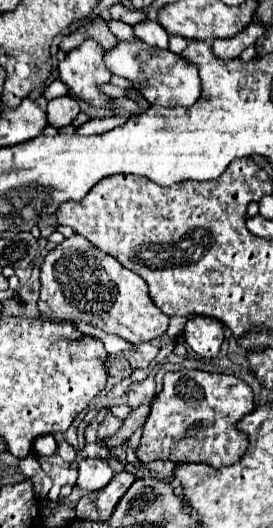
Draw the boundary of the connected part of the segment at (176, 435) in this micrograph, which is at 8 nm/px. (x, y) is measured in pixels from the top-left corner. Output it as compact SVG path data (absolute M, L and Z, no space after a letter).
M203 370L167 372L163 390L151 400L151 410L143 426L137 458L141 462L173 460L201 462L213 468L235 464L245 452L245 434L237 432L235 424L253 412L253 392L237 376L211 374Z

